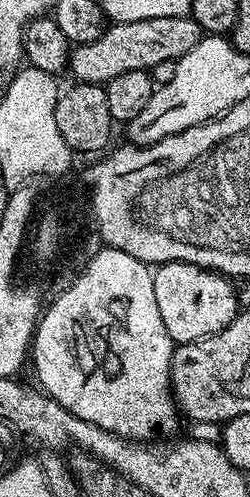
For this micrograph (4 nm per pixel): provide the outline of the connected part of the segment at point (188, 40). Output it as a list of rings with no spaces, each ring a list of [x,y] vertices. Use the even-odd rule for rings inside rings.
[[[156,16],[156,20],[132,20],[131,22],[116,22],[107,25],[100,37],[91,42],[75,45],[70,52],[70,65],[68,74],[71,74],[75,83],[101,86],[113,80],[116,76],[124,76],[124,72],[136,72],[137,70],[153,71],[156,64],[164,60],[177,62],[184,56],[184,52],[192,52],[196,44],[204,36],[204,31],[196,20],[189,16]]]

